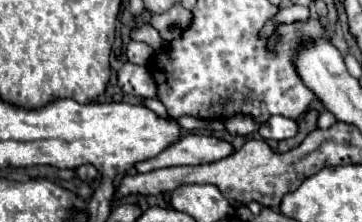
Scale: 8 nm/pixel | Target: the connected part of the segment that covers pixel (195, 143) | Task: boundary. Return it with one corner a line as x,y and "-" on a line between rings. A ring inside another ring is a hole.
187,134
167,150
163,150
157,158
139,162
137,172
149,172
165,166
195,166
209,164
233,154
233,144
209,134

